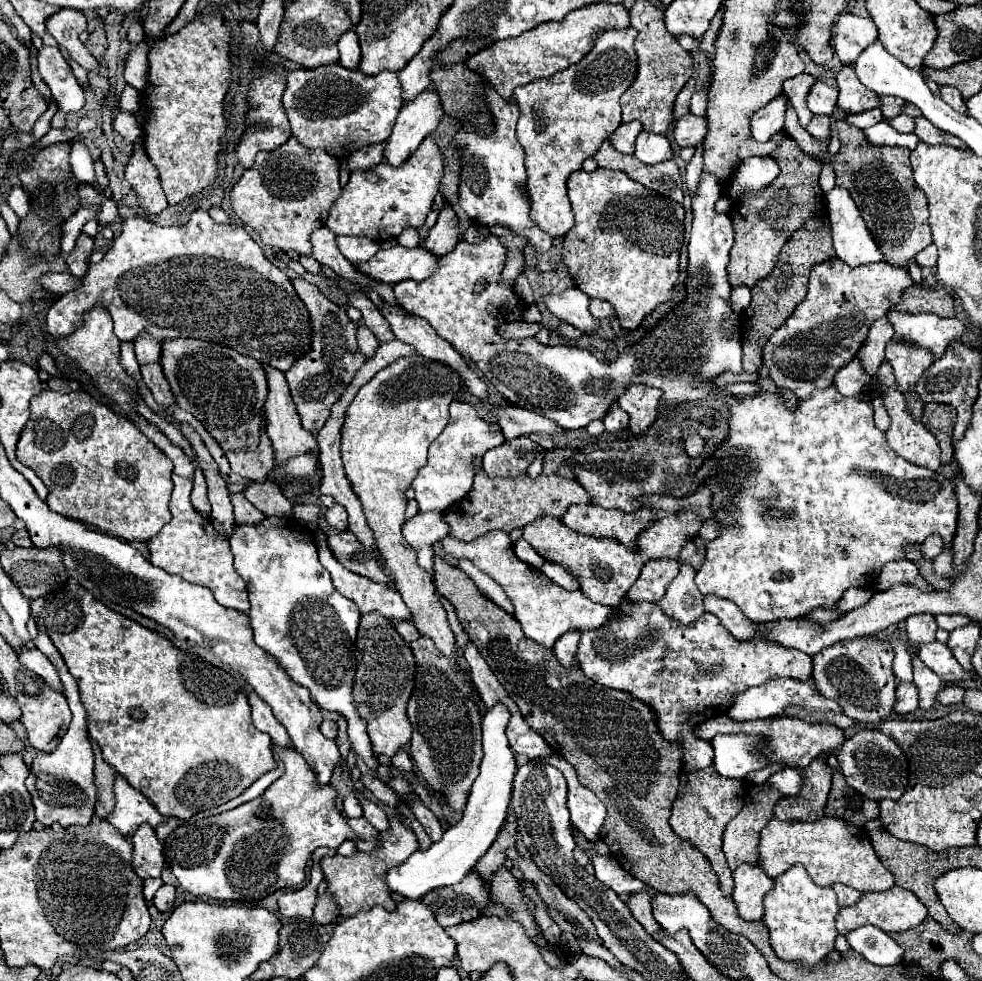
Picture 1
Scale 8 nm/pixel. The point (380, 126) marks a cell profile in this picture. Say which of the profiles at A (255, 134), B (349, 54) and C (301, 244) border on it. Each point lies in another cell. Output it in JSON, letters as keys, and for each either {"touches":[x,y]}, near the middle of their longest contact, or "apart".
{"A":{"touches":[284,107]},"B":{"touches":[345,66]},"C":{"touches":[314,148]}}

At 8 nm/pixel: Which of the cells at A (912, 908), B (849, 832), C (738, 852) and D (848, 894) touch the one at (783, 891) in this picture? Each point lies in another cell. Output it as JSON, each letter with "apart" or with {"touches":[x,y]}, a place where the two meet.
{"A":{"touches":[835,921]},"B":{"touches":[806,872]},"C":"apart","D":{"touches":[836,897]}}

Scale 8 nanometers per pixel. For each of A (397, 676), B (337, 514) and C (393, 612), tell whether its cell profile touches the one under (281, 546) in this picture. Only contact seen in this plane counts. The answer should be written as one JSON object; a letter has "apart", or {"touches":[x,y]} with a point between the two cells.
{"A":{"touches":[351,692]},"B":"apart","C":{"touches":[330,577]}}

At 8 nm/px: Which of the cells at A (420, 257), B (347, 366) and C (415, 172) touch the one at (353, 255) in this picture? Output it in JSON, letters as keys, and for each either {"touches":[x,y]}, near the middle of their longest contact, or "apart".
{"A":{"touches":[369,258]},"B":"apart","C":{"touches":[359,236]}}

